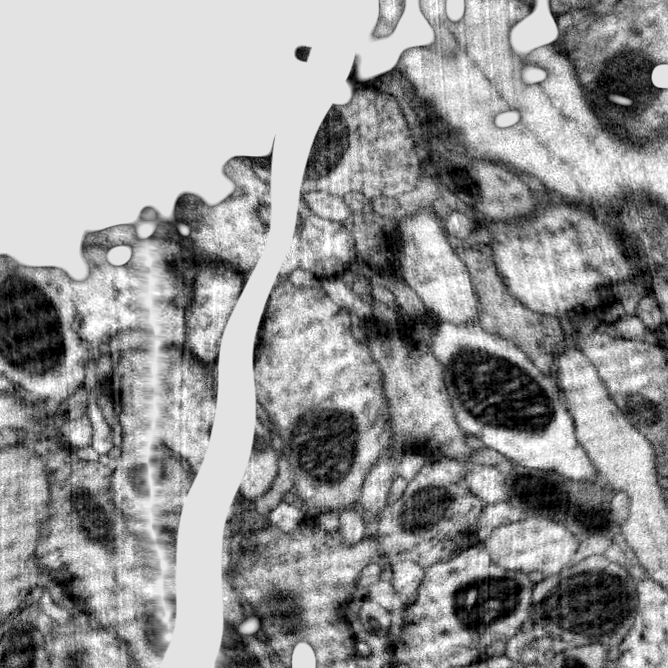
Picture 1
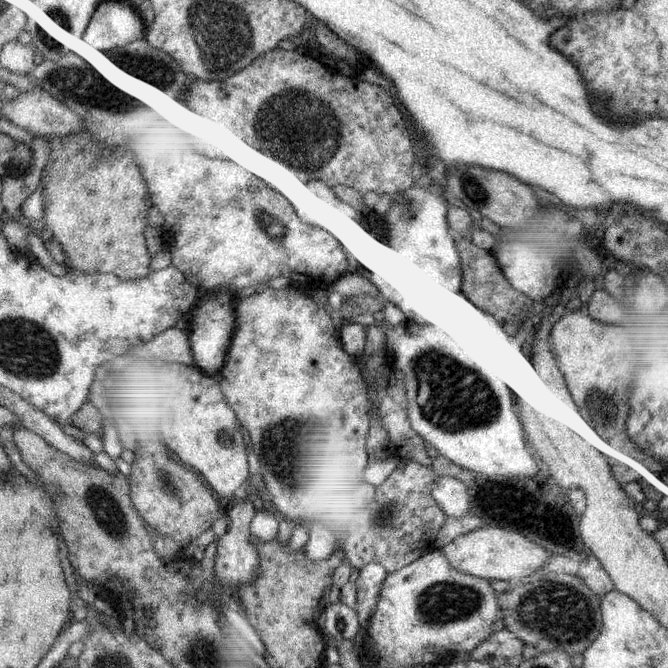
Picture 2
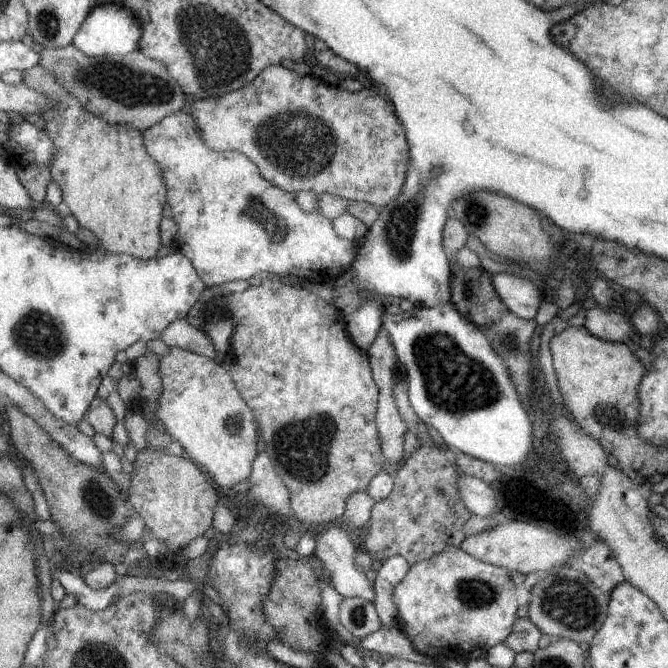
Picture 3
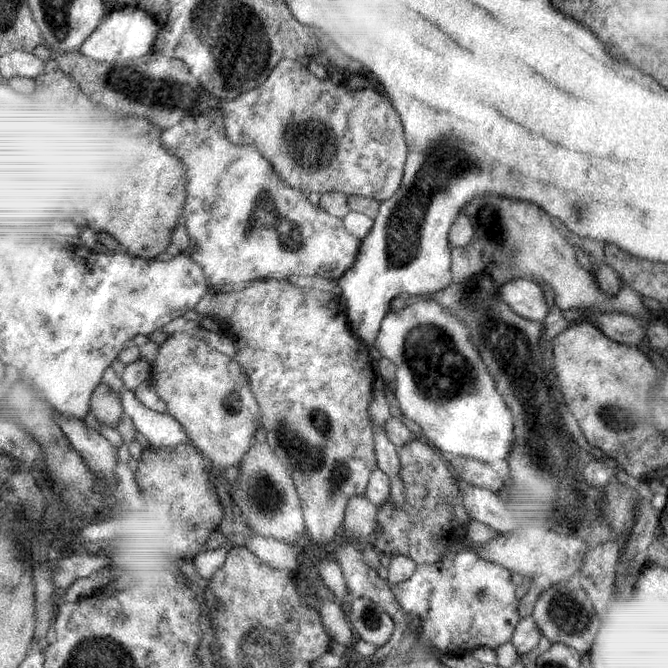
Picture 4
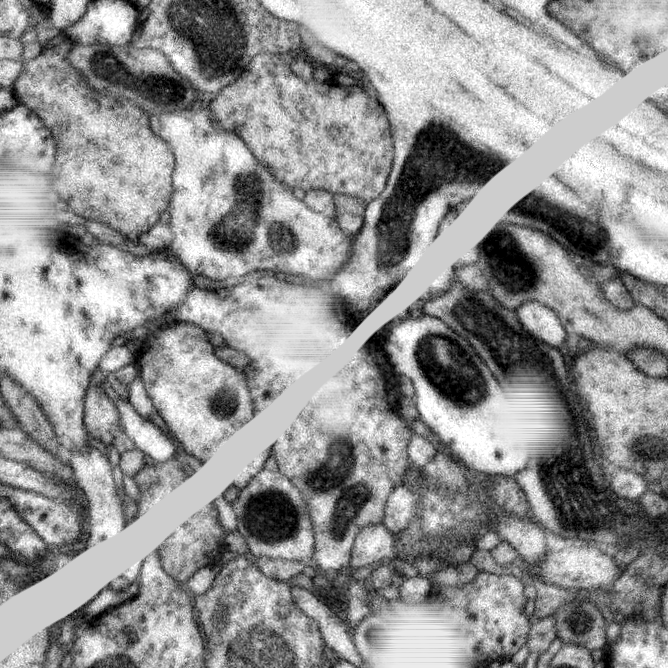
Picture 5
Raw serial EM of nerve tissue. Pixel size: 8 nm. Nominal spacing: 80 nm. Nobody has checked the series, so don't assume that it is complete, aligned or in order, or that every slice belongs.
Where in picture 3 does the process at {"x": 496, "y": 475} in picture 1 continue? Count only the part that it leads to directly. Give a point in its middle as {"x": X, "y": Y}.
{"x": 477, "y": 496}

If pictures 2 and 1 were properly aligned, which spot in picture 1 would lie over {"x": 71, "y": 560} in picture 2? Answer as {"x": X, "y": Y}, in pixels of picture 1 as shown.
{"x": 36, "y": 543}

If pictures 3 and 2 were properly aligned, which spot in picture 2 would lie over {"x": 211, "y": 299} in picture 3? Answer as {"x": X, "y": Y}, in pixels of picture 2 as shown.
{"x": 205, "y": 308}

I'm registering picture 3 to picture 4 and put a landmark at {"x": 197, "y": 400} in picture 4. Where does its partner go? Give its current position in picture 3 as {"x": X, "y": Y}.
{"x": 195, "y": 417}

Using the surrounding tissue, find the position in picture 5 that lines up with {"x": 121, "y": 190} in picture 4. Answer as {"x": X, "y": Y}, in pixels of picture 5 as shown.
{"x": 100, "y": 174}

